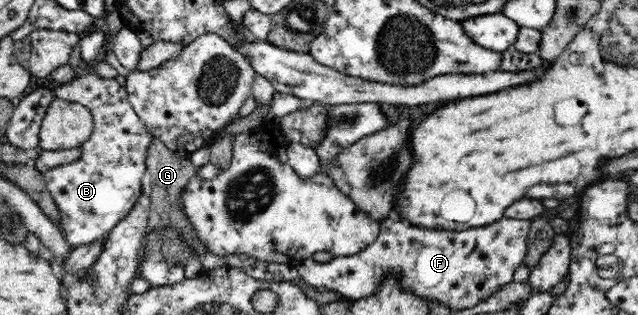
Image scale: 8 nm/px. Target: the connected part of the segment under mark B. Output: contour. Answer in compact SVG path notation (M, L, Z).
M92 72L60 84L51 92L54 98L87 107L93 115L93 132L80 145L80 159L43 172L45 187L60 212L59 230L66 244L76 248L101 241L132 211L142 195L146 153L153 135L130 105L125 86L115 78L102 78Z

